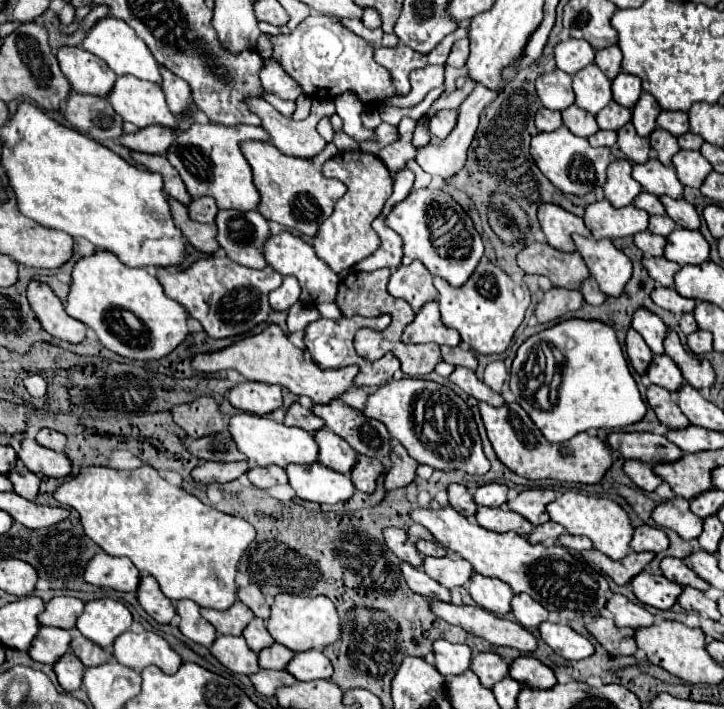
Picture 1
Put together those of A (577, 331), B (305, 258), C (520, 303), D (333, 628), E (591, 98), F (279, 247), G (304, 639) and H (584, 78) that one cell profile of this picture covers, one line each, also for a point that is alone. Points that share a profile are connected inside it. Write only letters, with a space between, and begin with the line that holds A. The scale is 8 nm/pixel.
A
B F
C
D G
E H

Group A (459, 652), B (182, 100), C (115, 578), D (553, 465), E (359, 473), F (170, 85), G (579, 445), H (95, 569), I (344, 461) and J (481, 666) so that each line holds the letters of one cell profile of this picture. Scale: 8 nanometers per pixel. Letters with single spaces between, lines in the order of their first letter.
A
B F
C H
D G
E
I
J

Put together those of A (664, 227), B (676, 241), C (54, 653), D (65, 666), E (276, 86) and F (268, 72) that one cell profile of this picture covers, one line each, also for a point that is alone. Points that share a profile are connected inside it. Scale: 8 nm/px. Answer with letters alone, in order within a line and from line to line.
A
B
C
D
E F

